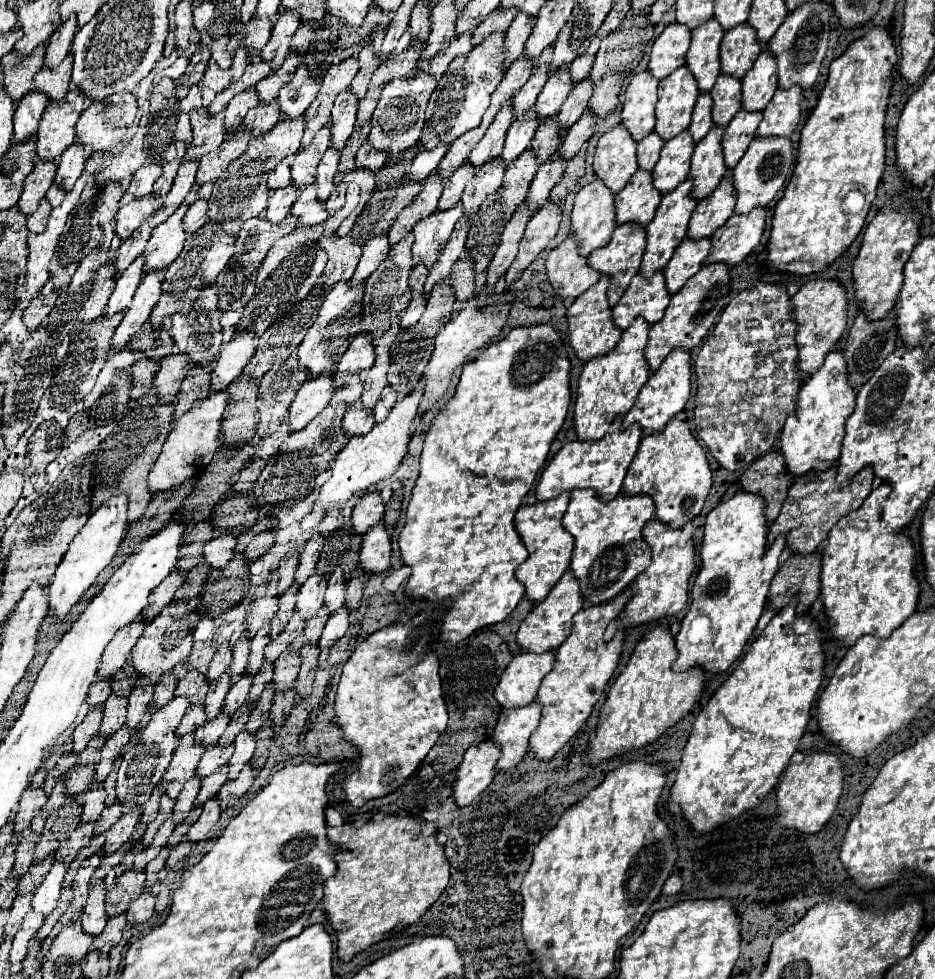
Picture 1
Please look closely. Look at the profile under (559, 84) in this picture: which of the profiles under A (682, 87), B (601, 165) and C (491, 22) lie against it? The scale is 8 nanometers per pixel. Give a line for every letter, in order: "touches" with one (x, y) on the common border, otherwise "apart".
A: apart
B: apart
C: apart

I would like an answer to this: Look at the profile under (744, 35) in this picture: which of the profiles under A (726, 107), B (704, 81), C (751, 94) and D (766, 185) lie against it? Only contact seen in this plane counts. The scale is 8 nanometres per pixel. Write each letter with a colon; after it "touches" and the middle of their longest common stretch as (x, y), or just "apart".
A: touches (731, 75)
B: touches (719, 50)
C: touches (753, 62)
D: apart

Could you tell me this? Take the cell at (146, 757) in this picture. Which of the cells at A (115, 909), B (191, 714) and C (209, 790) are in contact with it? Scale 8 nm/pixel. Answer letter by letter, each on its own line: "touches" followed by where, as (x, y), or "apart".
A: apart
B: touches (179, 724)
C: apart

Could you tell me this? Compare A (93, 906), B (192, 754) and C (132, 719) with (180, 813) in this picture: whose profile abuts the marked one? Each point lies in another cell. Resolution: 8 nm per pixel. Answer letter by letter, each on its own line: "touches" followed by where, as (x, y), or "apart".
A: apart
B: touches (183, 786)
C: apart

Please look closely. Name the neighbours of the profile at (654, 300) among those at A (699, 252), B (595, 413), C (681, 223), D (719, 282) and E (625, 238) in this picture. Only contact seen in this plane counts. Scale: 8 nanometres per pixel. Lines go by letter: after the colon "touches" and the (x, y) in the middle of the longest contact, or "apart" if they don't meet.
A: touches (665, 282)
B: touches (636, 317)
C: touches (651, 276)
D: touches (663, 312)
E: touches (626, 289)

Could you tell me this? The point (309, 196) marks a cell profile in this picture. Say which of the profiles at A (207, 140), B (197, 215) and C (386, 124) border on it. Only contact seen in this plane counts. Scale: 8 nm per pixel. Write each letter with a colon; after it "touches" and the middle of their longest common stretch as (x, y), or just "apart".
A: apart
B: apart
C: apart

